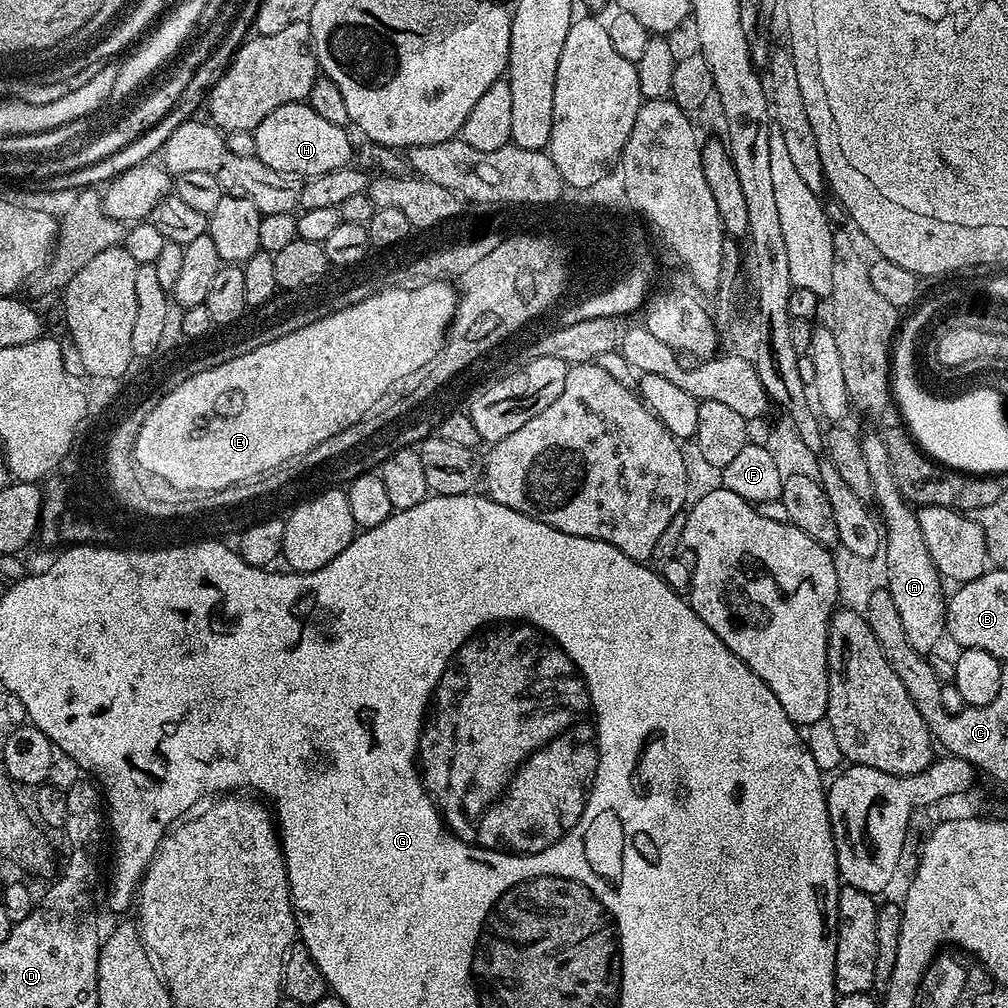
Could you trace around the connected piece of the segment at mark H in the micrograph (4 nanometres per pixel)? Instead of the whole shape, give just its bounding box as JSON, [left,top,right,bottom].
[254,102,354,178]

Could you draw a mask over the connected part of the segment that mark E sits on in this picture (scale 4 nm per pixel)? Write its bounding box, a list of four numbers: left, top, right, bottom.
[137,280,457,488]

